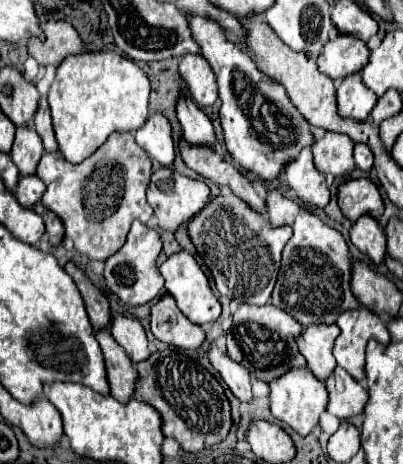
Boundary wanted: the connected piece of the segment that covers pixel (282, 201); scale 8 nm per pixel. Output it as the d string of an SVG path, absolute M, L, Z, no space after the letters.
M268 191L266 205L272 225L290 225L294 231L282 251L282 265L270 303L292 315L304 327L318 323L330 325L336 323L346 309L358 309L360 303L350 289L352 255L344 237L278 191Z

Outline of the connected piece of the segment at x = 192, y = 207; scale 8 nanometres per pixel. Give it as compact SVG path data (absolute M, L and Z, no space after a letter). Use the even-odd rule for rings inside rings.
M160 167L158 171L152 173L152 179L150 179L150 187L146 191L148 195L148 203L152 205L154 209L154 217L156 217L156 223L164 229L164 231L170 231L170 233L176 233L176 229L184 223L188 223L196 213L200 213L206 203L210 201L210 189L204 181L196 181L196 179L190 179L186 175L180 175L180 173L174 173L172 169L168 167Z

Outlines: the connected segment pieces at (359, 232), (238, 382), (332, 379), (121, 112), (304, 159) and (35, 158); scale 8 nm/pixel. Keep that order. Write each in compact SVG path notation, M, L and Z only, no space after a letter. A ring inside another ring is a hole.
M366 215L360 217L350 229L350 241L360 253L368 255L374 261L374 265L384 263L384 259L386 259L386 235L376 219L366 217Z
M216 345L210 347L208 351L210 355L210 363L214 365L214 369L222 375L224 383L230 387L230 391L242 401L242 403L250 403L252 401L252 389L250 389L250 373L236 361L232 361L228 355L222 355Z
M336 367L324 385L330 395L328 409L326 409L328 413L346 421L364 411L368 391L356 379L352 379L342 367Z
M80 53L66 57L48 91L52 123L62 155L78 163L94 153L114 131L138 131L148 119L150 81L146 73L126 55Z
M302 149L302 153L284 167L284 177L296 197L304 201L304 205L312 205L318 209L324 209L328 205L330 191L326 179L316 171L312 163L310 149Z
M32 127L18 129L10 157L18 167L20 175L36 175L36 167L42 155L44 155L44 147L38 133Z

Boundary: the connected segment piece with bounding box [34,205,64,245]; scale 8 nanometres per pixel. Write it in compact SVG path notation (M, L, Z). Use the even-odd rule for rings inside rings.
M36 205L34 211L36 211L36 213L44 219L44 223L46 223L46 233L48 233L48 237L50 237L50 245L62 243L62 239L64 239L64 225L62 225L62 221L60 221L52 211L48 211L44 205Z

